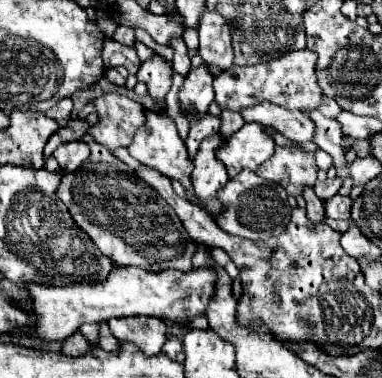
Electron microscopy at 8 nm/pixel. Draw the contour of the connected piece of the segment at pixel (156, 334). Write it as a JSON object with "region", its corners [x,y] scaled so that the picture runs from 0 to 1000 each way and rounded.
{"region":[[[327,839],[285,844],[285,870],[312,902],[343,902],[380,929],[380,939],[411,939],[437,902],[437,860],[411,839]]]}

